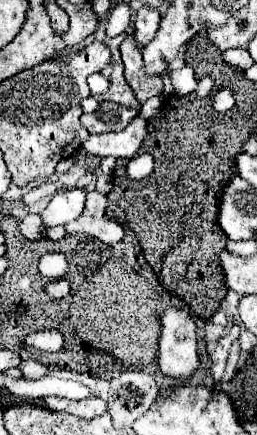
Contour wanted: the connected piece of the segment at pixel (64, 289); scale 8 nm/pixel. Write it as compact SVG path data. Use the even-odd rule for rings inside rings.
M59 279L59 281L53 281L47 285L47 293L51 297L65 297L69 293L69 283L65 279Z

